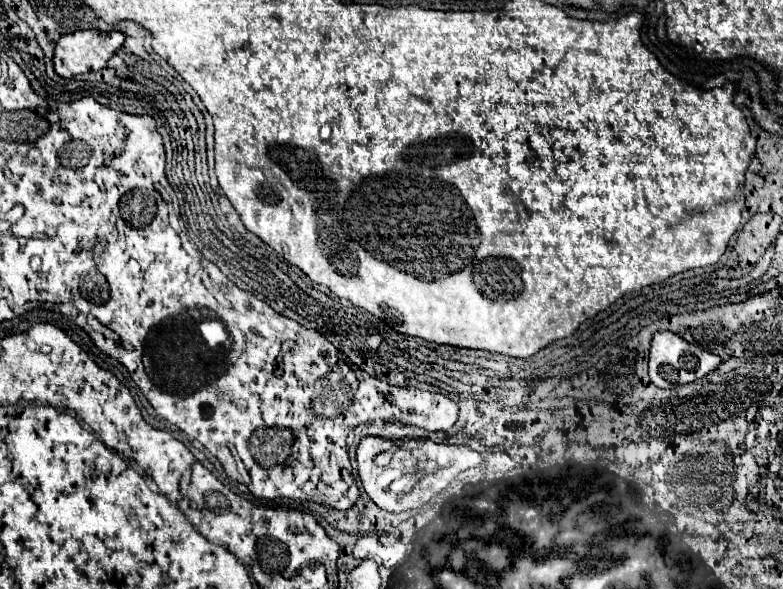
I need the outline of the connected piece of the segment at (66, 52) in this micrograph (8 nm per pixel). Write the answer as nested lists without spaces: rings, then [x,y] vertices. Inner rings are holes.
[[[76,30],[58,40],[54,52],[54,70],[62,78],[102,70],[122,44],[124,34],[118,30]]]

